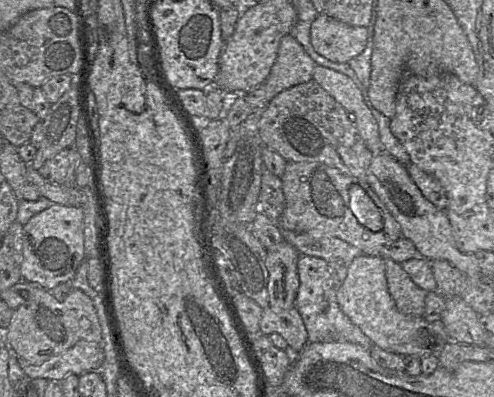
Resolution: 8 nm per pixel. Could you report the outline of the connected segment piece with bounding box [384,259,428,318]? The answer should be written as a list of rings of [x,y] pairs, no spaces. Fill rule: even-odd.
[[[384,259],[388,291],[398,310],[406,315],[424,318],[425,297],[428,292],[419,288],[401,264]]]

